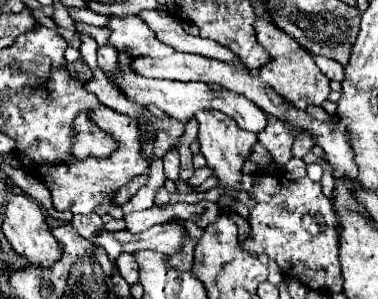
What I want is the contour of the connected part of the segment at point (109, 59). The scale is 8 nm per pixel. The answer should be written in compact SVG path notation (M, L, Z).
M105 45L101 49L97 49L97 63L99 63L99 69L105 73L105 75L117 75L119 73L119 63L117 63L117 49L111 47L111 45Z

